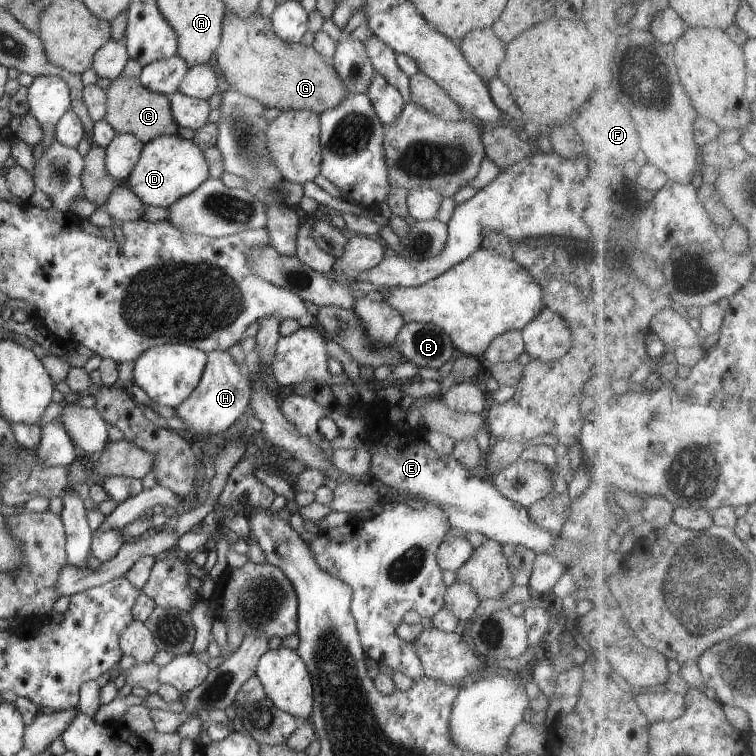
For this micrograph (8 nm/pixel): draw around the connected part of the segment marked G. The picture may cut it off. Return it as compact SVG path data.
M228 10L223 19L221 42L214 54L218 64L213 70L238 93L258 100L264 108L305 109L322 115L350 96L332 62L327 62L312 46L307 48L278 39L271 18L258 12L242 19Z

